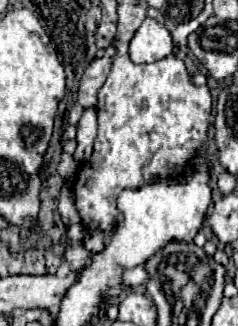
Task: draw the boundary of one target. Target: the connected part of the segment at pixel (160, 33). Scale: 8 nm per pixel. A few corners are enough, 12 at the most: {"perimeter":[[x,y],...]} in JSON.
{"perimeter":[[146,18],[130,40],[134,64],[174,52],[166,26]]}

